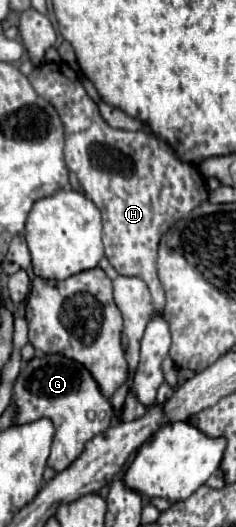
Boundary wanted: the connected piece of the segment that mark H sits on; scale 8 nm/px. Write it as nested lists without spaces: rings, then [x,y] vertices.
[[[44,62],[40,66],[34,68],[34,72],[28,76],[30,84],[34,86],[34,90],[46,98],[60,114],[60,120],[64,124],[64,158],[66,158],[66,166],[70,170],[70,184],[76,192],[84,194],[88,200],[92,200],[98,210],[102,212],[102,224],[104,224],[104,248],[106,248],[106,258],[110,260],[110,264],[114,266],[114,270],[122,276],[136,276],[142,278],[152,294],[152,306],[154,306],[154,316],[146,326],[144,338],[142,338],[142,354],[140,354],[140,366],[136,370],[134,376],[134,392],[138,396],[138,400],[144,406],[152,406],[156,404],[156,392],[158,386],[164,380],[164,372],[162,372],[162,364],[168,358],[170,352],[170,326],[164,318],[164,288],[156,276],[156,252],[158,252],[158,240],[160,236],[180,218],[184,218],[186,214],[190,214],[200,202],[204,202],[208,198],[208,190],[204,184],[202,174],[198,172],[196,166],[192,164],[184,164],[180,160],[176,160],[176,156],[172,154],[172,148],[158,140],[154,134],[144,132],[144,130],[112,130],[100,116],[98,106],[94,104],[94,100],[86,94],[78,74],[64,62]]]

